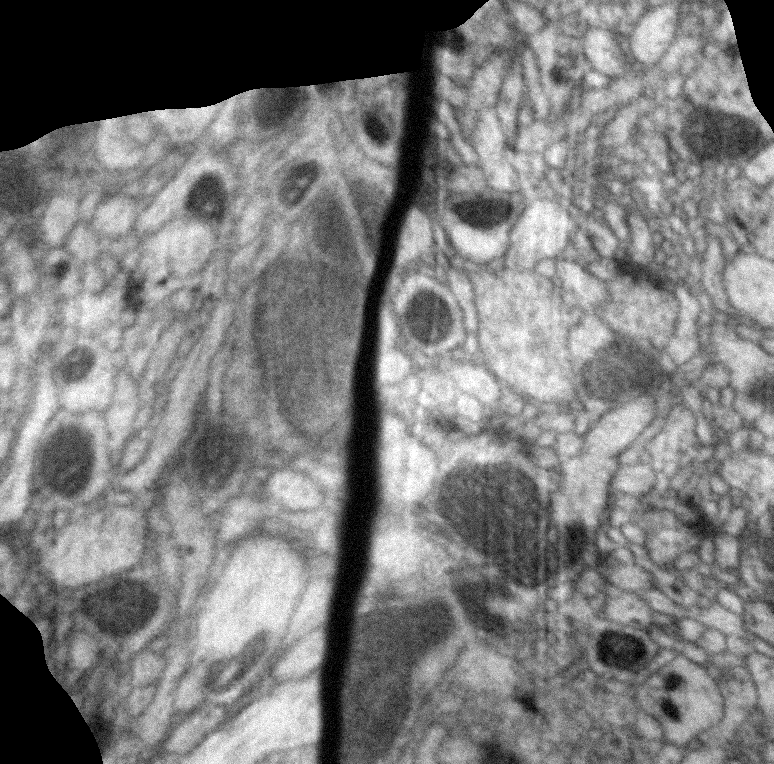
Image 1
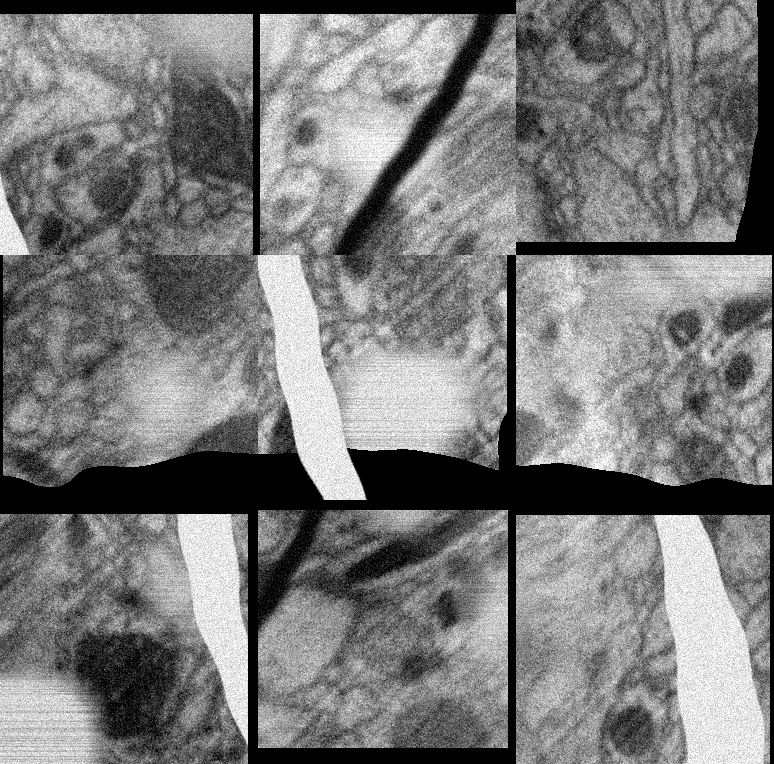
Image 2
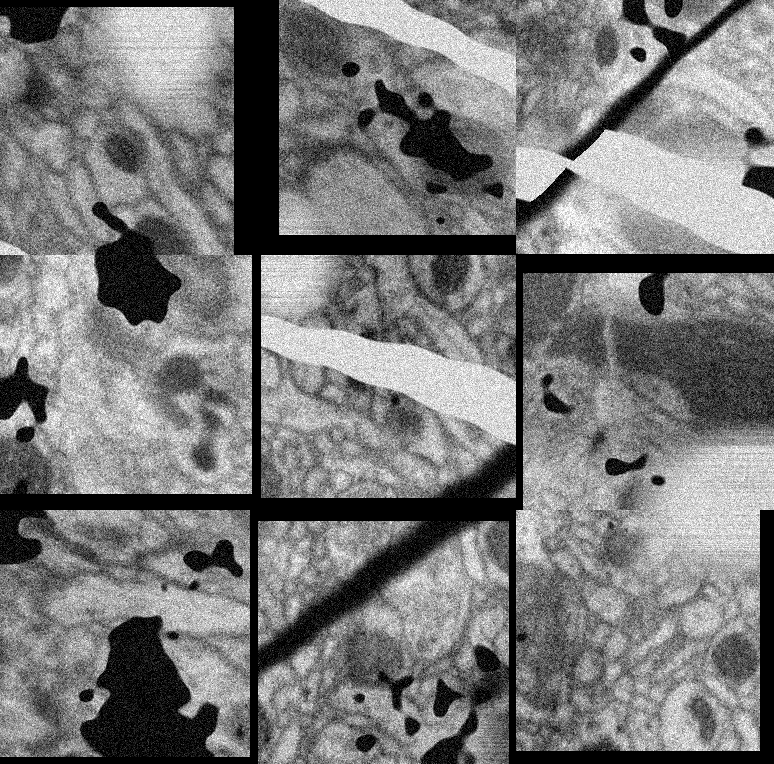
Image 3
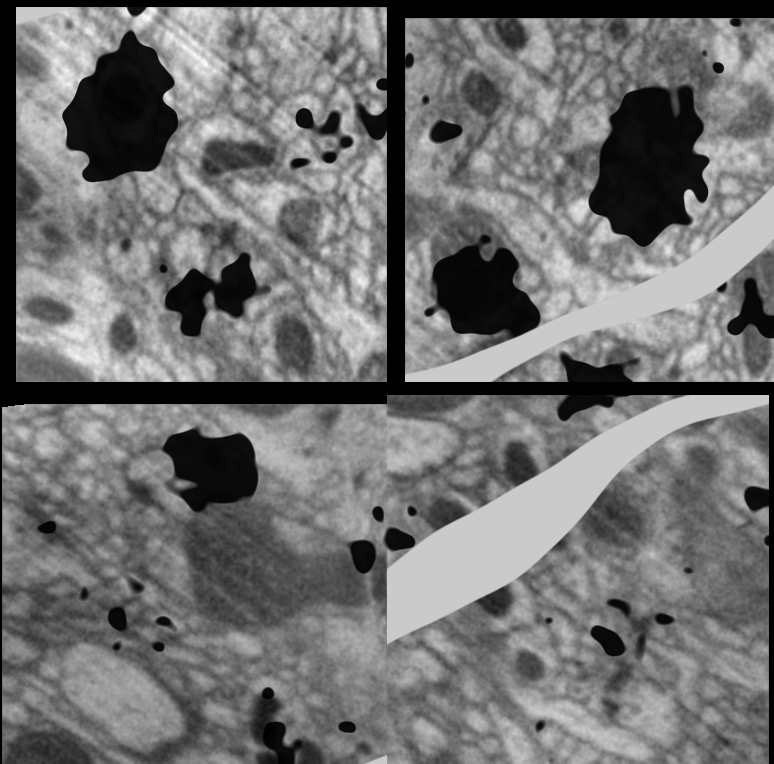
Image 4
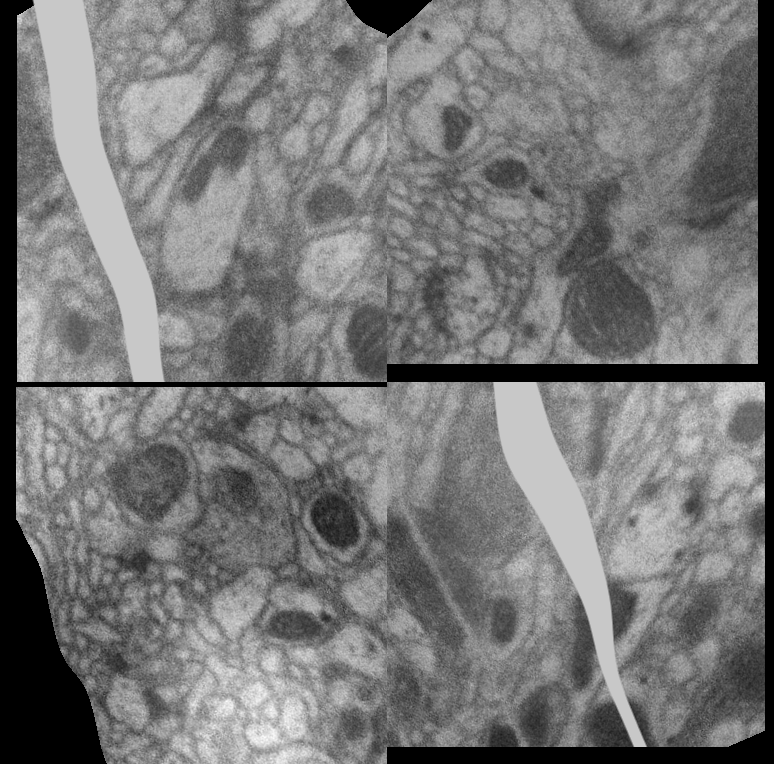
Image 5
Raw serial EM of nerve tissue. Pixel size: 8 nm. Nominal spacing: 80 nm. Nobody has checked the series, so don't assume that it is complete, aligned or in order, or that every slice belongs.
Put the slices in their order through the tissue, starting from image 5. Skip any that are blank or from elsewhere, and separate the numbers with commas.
5, 1, 3, 4, 2

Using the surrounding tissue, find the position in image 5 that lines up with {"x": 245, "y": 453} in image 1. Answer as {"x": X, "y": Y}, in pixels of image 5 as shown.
{"x": 217, "y": 364}

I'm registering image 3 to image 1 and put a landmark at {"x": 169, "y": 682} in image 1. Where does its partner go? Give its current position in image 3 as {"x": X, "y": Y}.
{"x": 166, "y": 518}

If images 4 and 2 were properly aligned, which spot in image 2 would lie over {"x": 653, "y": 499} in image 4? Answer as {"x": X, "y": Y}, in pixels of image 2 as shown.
{"x": 410, "y": 239}

